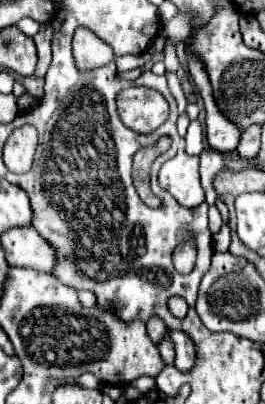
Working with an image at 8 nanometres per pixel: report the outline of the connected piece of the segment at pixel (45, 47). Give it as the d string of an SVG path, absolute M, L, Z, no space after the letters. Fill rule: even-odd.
M41 24L41 30L33 36L35 46L37 46L37 54L39 54L39 62L37 62L37 70L35 76L45 76L49 62L51 62L51 24Z

